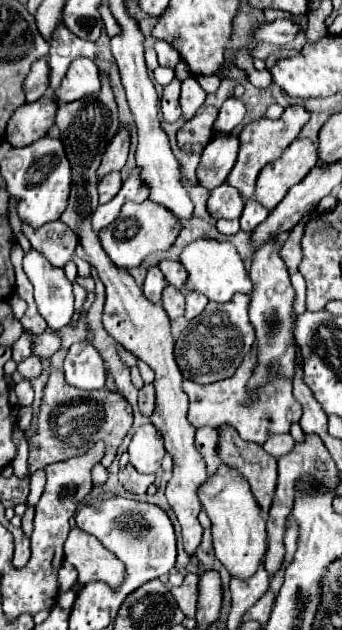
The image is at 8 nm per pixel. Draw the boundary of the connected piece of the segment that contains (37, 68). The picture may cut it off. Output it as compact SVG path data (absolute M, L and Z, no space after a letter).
M44 58L36 60L34 66L30 68L26 80L24 80L24 92L26 92L26 102L34 102L42 98L48 90L48 64Z

